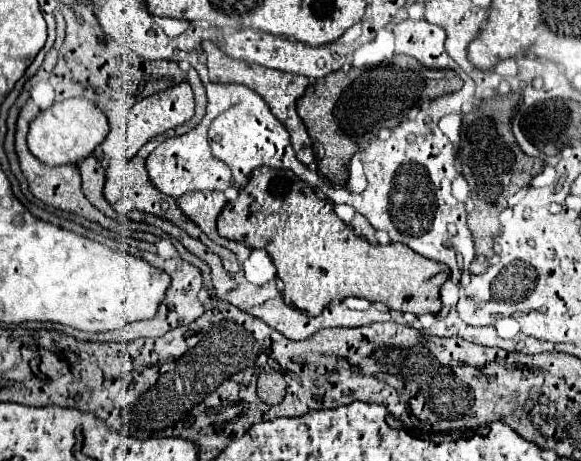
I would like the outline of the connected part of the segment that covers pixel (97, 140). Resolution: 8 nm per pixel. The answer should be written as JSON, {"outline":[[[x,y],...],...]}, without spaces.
{"outline":[[[72,97],[60,103],[50,105],[40,111],[40,115],[30,123],[28,149],[46,165],[66,165],[78,163],[80,157],[88,157],[108,135],[110,125],[102,109],[84,97]]]}

